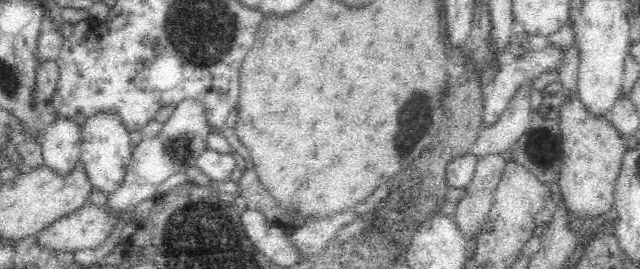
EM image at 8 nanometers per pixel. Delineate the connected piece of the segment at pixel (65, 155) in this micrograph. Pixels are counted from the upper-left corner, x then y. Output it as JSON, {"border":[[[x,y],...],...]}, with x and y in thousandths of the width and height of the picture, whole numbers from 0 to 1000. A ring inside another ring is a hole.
{"border":[[[89,428],[64,487],[69,606],[92,639],[105,639],[125,595],[127,465],[111,431]]]}

